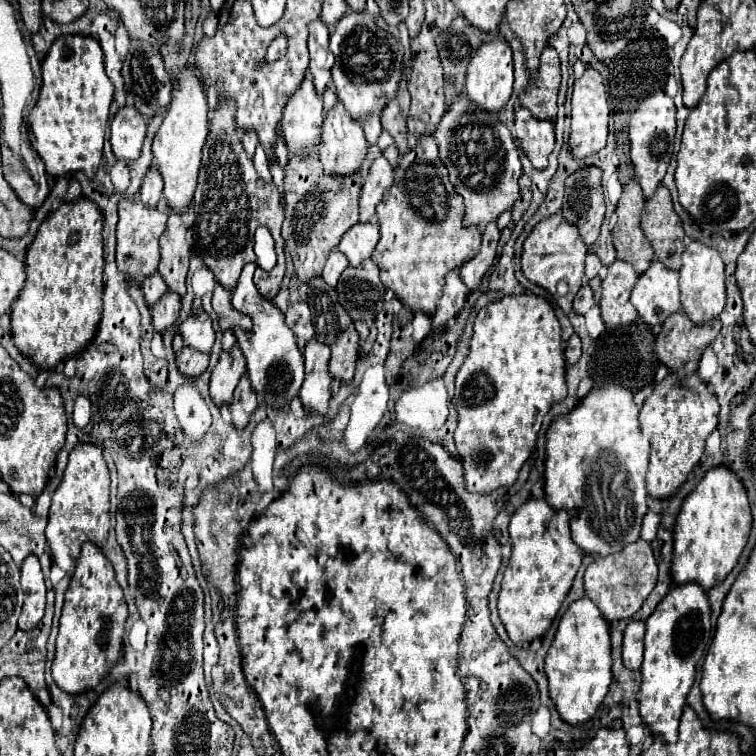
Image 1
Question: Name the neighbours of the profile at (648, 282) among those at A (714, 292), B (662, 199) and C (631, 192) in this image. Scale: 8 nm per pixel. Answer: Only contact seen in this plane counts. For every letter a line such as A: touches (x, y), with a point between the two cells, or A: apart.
A: touches (679, 290)
B: touches (665, 264)
C: touches (647, 268)

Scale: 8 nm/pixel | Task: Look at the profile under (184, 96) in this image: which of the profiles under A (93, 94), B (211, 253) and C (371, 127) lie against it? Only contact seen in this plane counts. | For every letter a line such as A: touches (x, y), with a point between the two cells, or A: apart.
A: apart
B: touches (200, 163)
C: apart

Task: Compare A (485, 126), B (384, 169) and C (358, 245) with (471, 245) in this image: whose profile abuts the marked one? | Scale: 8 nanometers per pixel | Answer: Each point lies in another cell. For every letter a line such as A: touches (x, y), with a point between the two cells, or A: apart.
A: touches (453, 186)
B: touches (385, 194)
C: touches (379, 236)

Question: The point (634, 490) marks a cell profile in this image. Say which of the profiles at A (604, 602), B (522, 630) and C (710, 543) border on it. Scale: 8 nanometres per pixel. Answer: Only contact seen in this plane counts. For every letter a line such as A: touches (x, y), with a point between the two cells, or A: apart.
A: touches (619, 550)
B: touches (569, 523)
C: apart

